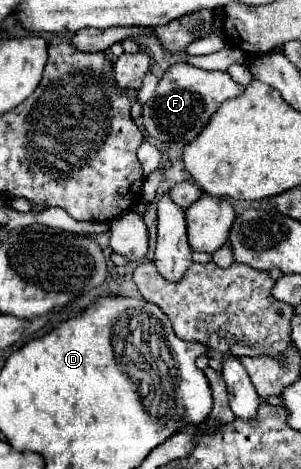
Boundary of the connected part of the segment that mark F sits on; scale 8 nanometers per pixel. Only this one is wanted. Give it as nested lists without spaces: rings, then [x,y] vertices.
[[[184,62],[168,66],[158,82],[152,102],[142,104],[142,126],[146,134],[158,142],[192,142],[208,124],[216,108],[228,100],[242,94],[242,88],[230,78],[228,72],[208,72]]]

